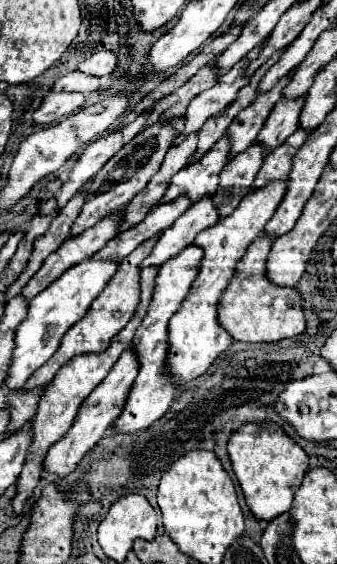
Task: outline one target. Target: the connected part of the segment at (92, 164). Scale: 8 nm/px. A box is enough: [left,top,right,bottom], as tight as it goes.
[57,110,151,208]

